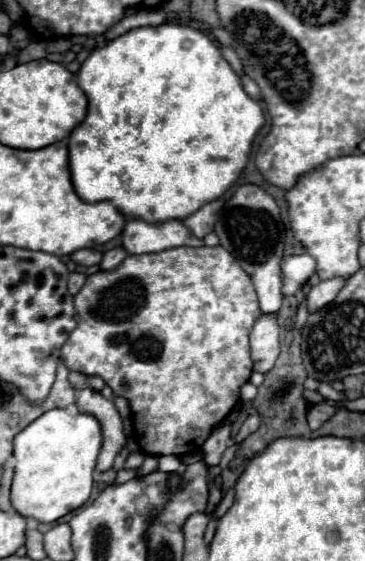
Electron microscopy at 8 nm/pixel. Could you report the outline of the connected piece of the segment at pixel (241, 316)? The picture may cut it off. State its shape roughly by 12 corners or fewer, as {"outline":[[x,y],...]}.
{"outline":[[217,247],[87,277],[71,371],[129,401],[145,455],[197,453],[261,315]]}

